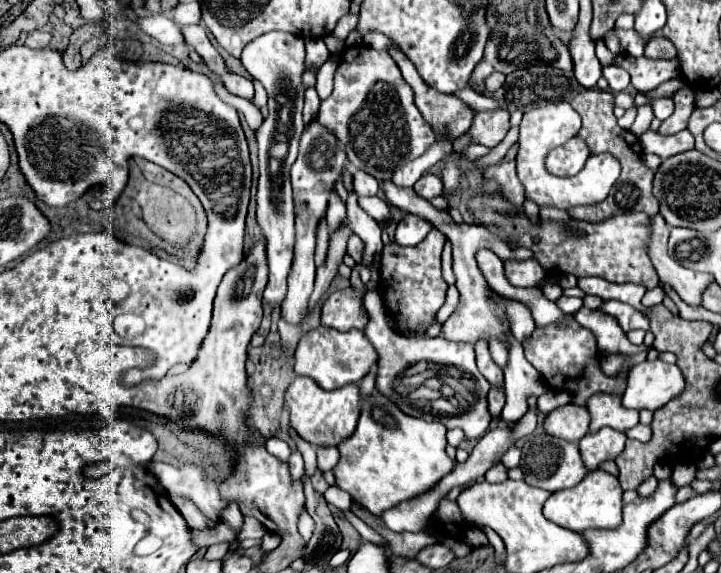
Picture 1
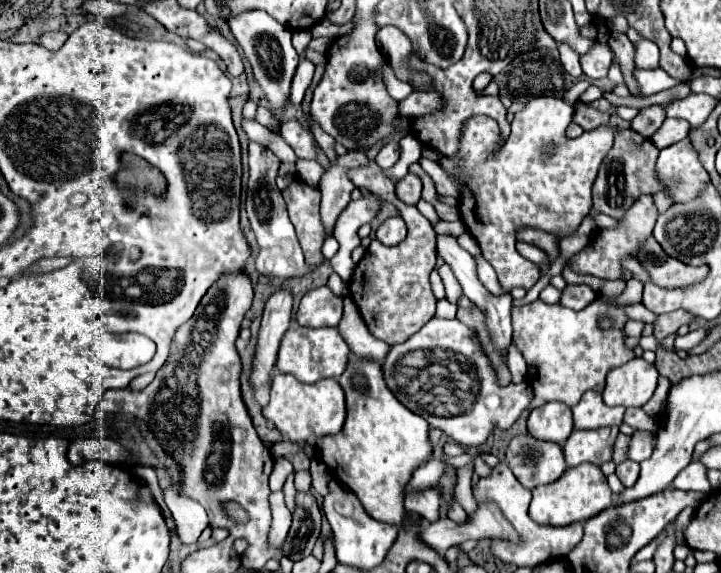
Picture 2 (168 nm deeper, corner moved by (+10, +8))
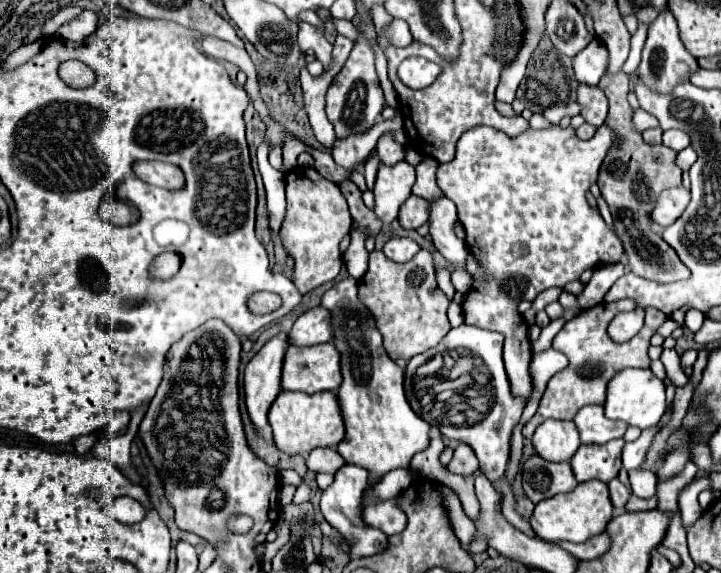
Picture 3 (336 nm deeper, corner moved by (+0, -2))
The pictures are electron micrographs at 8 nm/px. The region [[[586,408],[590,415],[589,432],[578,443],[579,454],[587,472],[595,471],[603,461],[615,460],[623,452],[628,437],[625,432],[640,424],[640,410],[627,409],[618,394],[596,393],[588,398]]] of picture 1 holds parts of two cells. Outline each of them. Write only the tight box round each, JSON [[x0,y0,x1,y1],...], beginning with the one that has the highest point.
[[586,393,640,433],[578,427,628,472]]

